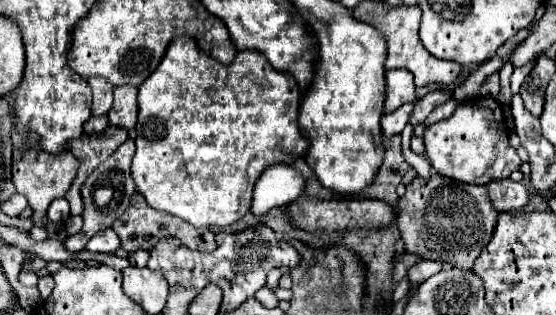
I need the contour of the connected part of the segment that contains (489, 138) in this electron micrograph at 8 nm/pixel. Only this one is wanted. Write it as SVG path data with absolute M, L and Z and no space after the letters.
M493 98L461 102L449 118L431 124L423 140L427 158L439 174L467 184L485 186L491 180L503 180L521 164L521 158L509 144L503 108Z

